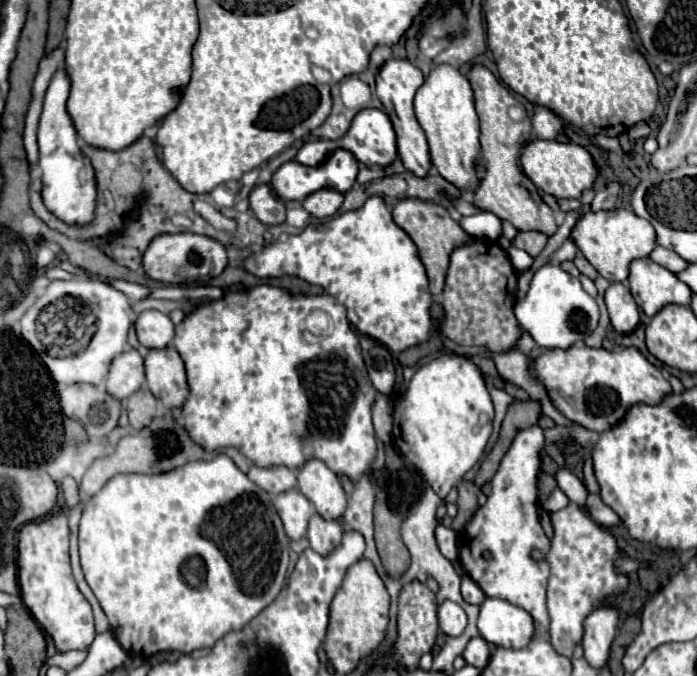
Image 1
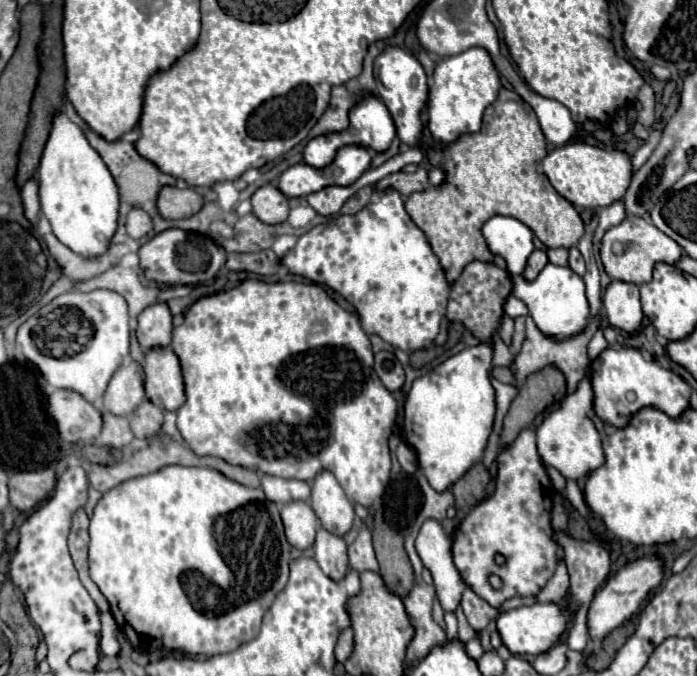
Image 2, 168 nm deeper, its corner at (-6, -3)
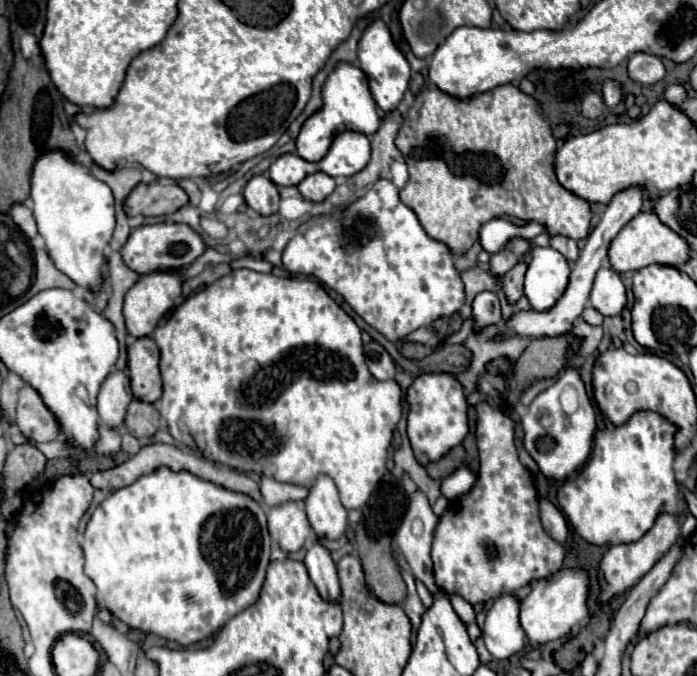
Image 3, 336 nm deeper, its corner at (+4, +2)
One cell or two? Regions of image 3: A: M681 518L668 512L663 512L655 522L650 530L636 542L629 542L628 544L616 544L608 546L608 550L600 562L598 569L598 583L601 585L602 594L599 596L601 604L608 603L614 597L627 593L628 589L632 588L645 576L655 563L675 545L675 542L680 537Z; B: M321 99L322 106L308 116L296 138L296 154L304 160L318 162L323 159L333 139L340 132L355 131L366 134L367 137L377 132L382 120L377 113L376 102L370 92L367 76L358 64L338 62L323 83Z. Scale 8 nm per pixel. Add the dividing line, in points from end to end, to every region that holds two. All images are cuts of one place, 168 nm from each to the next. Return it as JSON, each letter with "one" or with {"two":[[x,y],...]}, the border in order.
{"A":"one","B":"one"}

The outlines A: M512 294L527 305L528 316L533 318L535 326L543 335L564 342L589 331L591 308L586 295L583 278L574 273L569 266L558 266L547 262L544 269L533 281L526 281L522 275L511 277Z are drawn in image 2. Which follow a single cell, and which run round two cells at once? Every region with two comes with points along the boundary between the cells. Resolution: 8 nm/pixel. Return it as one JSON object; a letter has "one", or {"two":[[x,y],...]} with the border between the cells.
{"A":"one"}

